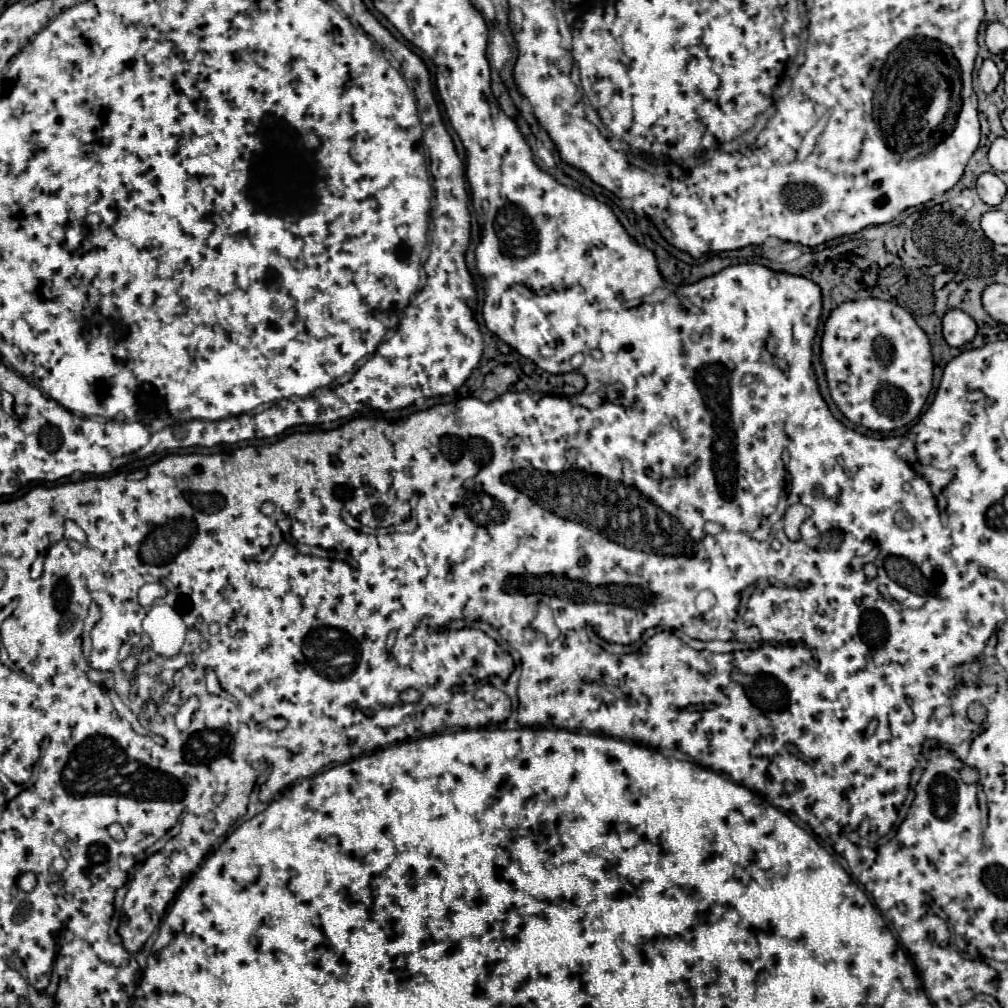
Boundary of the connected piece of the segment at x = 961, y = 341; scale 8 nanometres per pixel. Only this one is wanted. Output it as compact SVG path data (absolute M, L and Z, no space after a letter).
M962 310L946 312L942 320L942 332L950 346L962 348L966 342L972 342L976 336L976 322Z

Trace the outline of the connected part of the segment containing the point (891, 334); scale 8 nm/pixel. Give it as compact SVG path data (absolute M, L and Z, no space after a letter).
M878 298L844 302L832 310L822 336L822 364L826 368L830 394L840 412L850 422L870 430L890 432L910 424L920 416L932 390L934 360L926 332L916 324L916 320L912 320L910 312L904 312L898 304Z

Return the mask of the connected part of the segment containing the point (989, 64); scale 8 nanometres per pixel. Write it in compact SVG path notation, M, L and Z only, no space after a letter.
M984 60L982 68L980 68L980 72L978 72L978 80L980 80L982 90L984 90L986 94L990 94L990 92L996 90L996 86L998 86L998 82L1000 82L1000 72L998 72L998 68L996 68L996 64L994 64L992 60Z

